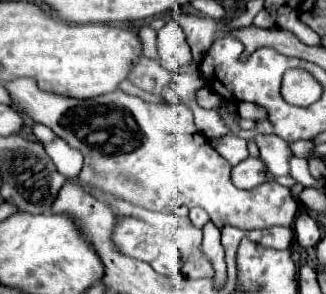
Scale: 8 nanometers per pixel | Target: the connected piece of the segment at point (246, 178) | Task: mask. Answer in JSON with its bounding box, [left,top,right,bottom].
[233,158,267,190]

